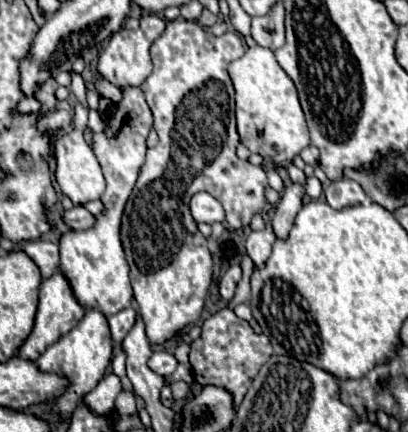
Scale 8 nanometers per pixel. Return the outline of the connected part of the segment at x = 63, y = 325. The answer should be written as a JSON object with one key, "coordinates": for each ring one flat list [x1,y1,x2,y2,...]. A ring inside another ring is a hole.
{"coordinates":[[58,269,52,277,44,279,40,283,40,309,36,313,34,329,32,329,30,337,24,341,24,345,18,349,18,355,24,359,30,359,30,361,36,361,44,353,44,349,48,345,52,345,60,335,68,333,82,319,82,315,84,315,84,307,74,297,74,291,72,291,66,275]]}

